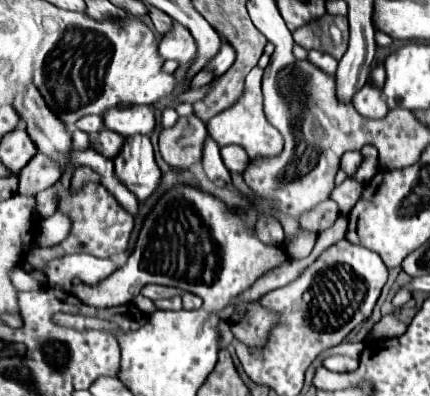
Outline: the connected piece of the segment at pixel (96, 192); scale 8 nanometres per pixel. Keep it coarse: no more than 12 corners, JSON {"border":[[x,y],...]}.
{"border":[[103,184],[59,192],[71,232],[27,254],[47,260],[127,250],[133,216]]}

